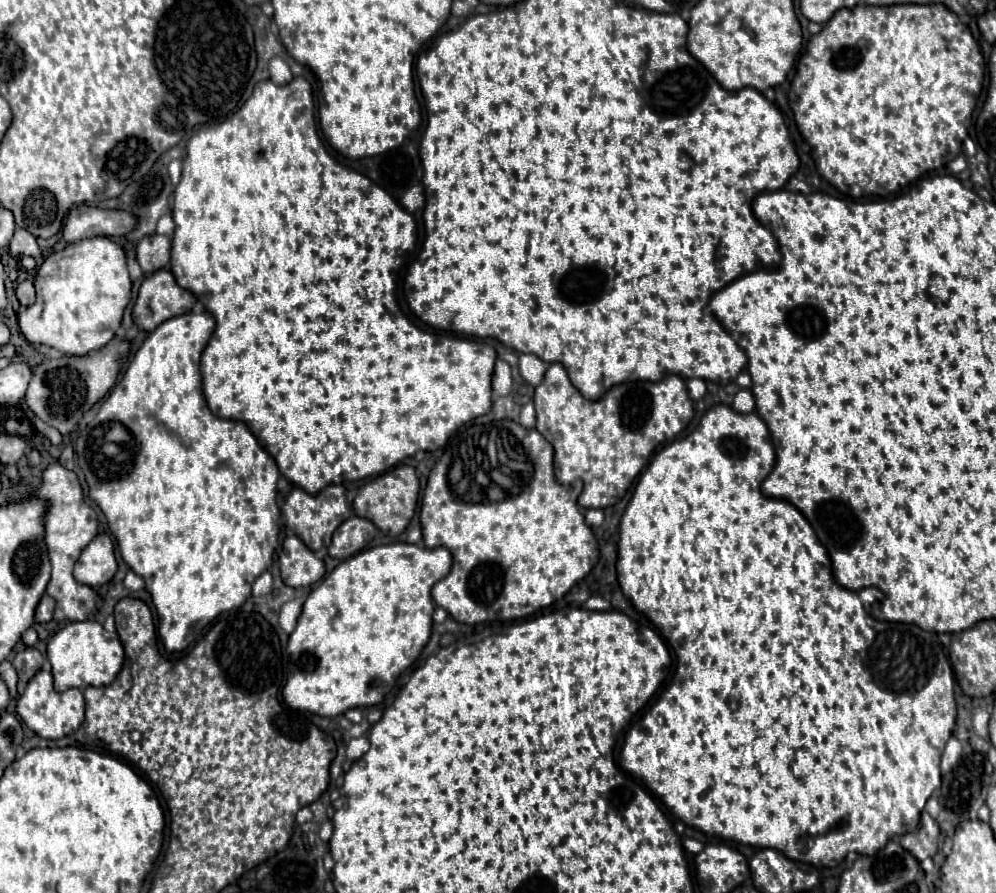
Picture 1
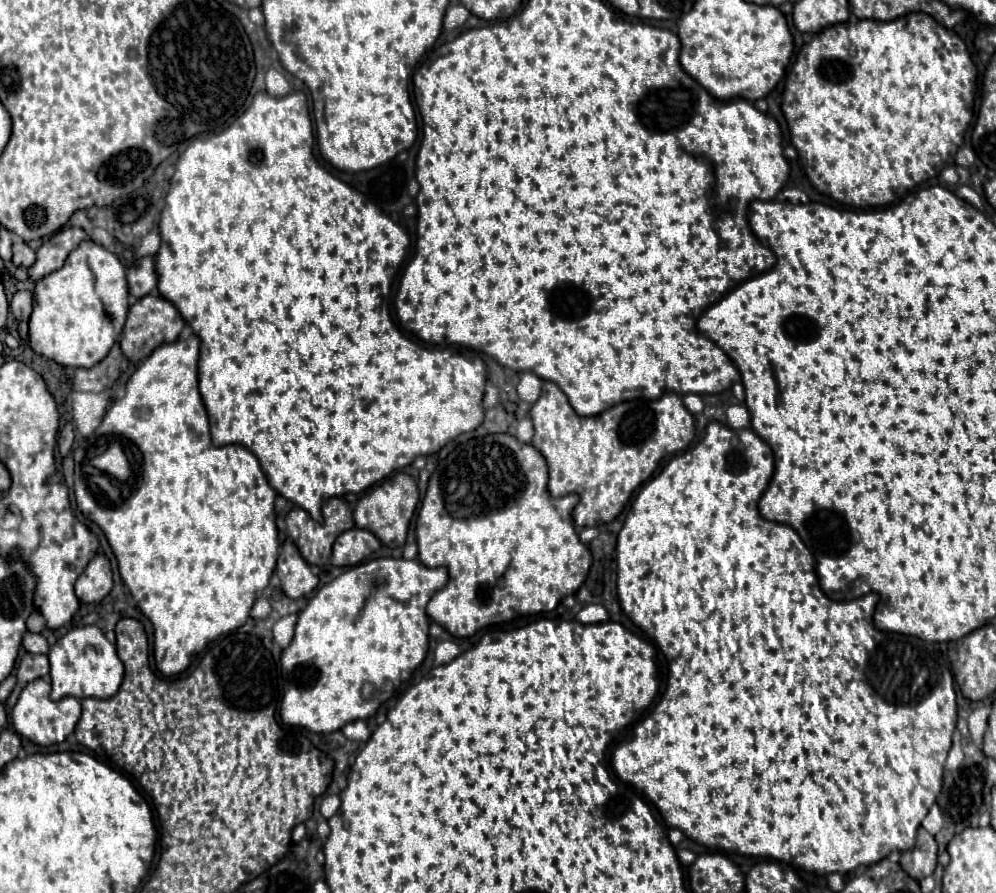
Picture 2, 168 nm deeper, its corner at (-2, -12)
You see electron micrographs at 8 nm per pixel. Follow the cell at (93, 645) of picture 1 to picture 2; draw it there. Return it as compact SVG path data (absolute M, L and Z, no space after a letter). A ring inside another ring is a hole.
M83 626L69 630L63 638L55 642L55 646L49 650L49 662L51 662L51 698L61 700L65 696L73 698L111 698L121 682L123 682L123 662L117 656L115 646L103 636L103 632L97 626Z

